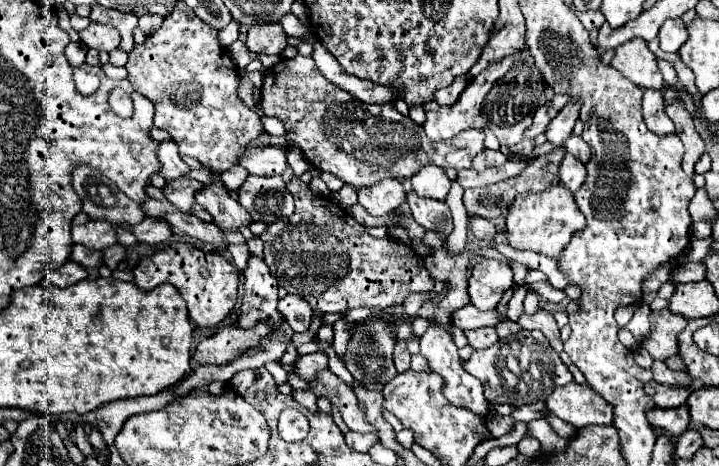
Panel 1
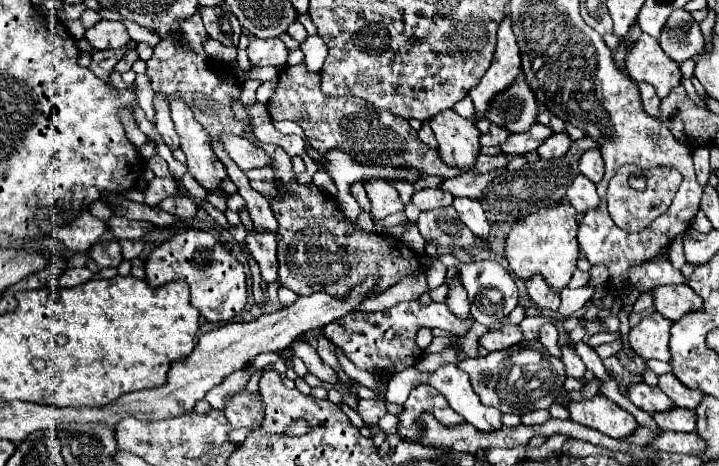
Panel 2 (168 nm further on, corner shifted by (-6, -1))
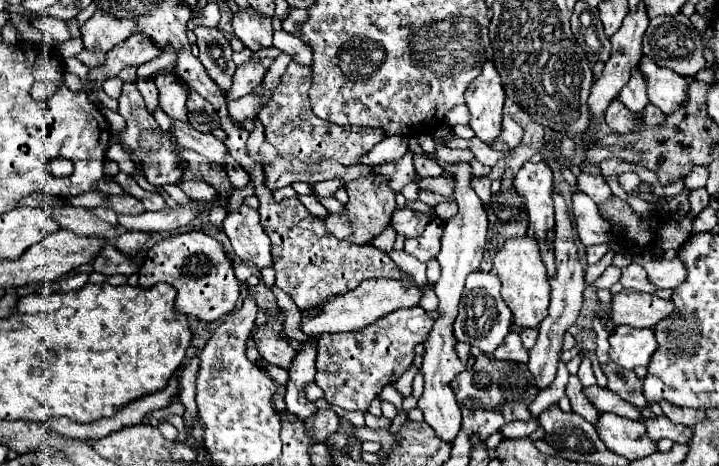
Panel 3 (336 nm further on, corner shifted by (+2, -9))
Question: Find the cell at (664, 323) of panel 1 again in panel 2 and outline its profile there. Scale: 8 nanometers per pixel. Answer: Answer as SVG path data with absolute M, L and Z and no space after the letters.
M654 312L652 316L644 318L636 328L630 330L630 346L636 354L640 354L644 360L656 358L656 360L670 360L670 328L672 320L660 316L660 312Z

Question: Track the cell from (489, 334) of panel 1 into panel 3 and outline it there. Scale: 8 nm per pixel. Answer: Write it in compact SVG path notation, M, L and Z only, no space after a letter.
M508 332L508 336L504 338L502 346L496 348L494 352L496 360L508 360L508 362L516 362L516 364L526 364L528 362L528 350L524 348L518 332Z

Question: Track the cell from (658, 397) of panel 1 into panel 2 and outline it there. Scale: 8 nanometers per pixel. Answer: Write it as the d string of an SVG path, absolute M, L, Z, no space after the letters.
M640 382L636 386L630 386L626 390L626 396L642 410L646 412L664 412L674 408L672 400L658 388L658 386L648 386L646 382Z

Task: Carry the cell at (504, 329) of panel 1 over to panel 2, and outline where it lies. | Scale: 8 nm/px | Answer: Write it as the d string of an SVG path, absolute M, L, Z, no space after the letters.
M524 318L518 326L524 334L524 340L538 340L538 330L542 324L546 322L552 322L550 318Z

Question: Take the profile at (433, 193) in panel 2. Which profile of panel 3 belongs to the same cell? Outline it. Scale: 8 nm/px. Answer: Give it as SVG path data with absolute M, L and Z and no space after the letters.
M396 208L396 212L392 214L390 226L394 228L396 234L404 236L404 238L416 238L420 236L420 232L426 228L426 224L432 218L428 214L410 210L410 208Z

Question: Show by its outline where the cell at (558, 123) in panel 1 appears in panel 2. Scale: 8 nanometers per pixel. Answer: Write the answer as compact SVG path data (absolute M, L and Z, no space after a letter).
M552 132L540 146L538 146L538 154L542 160L554 158L554 156L564 156L570 148L572 140L568 136L568 132Z

